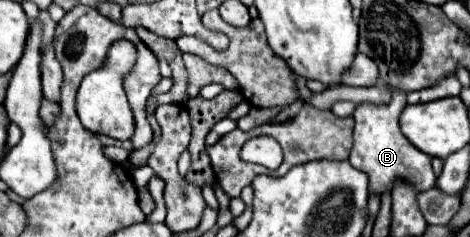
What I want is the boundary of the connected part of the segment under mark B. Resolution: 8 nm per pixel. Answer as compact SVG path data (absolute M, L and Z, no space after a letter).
M390 88L390 102L388 104L358 104L356 112L354 112L354 148L350 154L350 164L362 172L368 174L370 178L370 192L382 194L384 190L392 188L392 182L396 178L404 178L410 180L420 192L428 190L436 184L436 176L432 172L432 164L430 164L430 156L426 156L424 152L418 152L418 148L414 148L414 144L410 144L410 140L406 140L402 136L400 130L400 114L406 108L406 92L402 92L400 88Z

